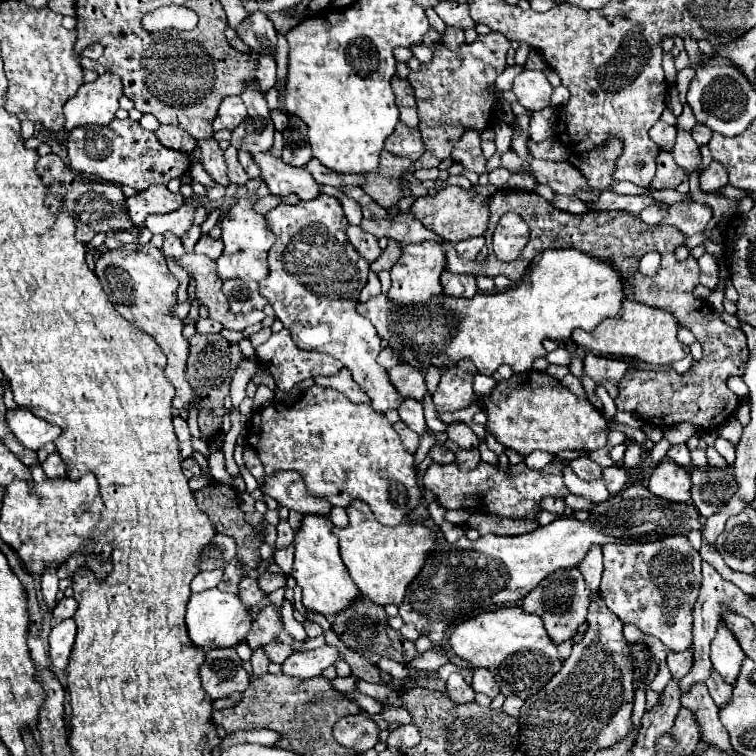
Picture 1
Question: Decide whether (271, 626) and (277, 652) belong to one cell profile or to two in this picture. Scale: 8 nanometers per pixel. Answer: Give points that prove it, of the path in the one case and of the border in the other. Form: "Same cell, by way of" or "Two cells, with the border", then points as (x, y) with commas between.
Two cells, with the border (263, 648), (267, 644), (273, 643), (276, 640), (282, 643), (290, 644), (293, 647), (293, 652)

